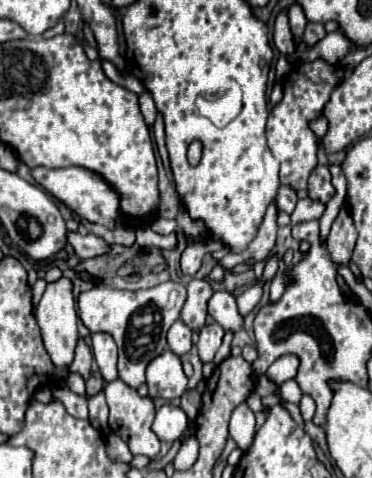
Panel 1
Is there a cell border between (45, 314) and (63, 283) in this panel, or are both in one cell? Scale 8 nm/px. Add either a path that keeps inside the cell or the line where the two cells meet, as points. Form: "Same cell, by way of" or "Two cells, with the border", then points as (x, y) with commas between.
Same cell, by way of (57, 302)

